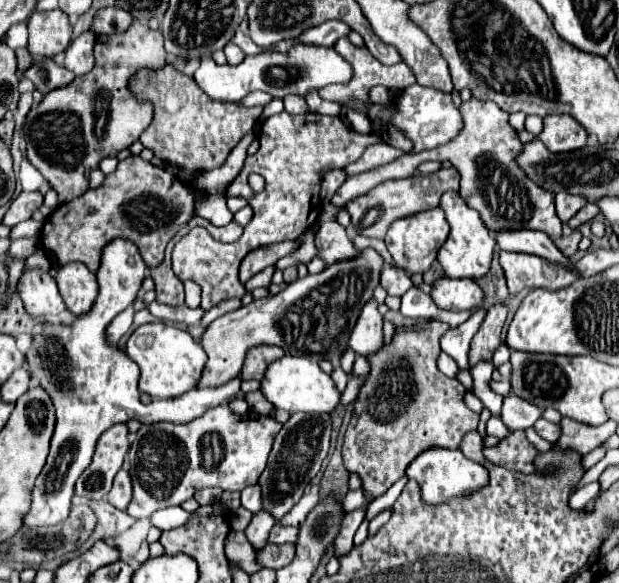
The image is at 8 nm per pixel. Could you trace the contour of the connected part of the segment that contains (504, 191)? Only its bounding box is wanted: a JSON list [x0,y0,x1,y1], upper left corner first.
[332,99,562,237]

